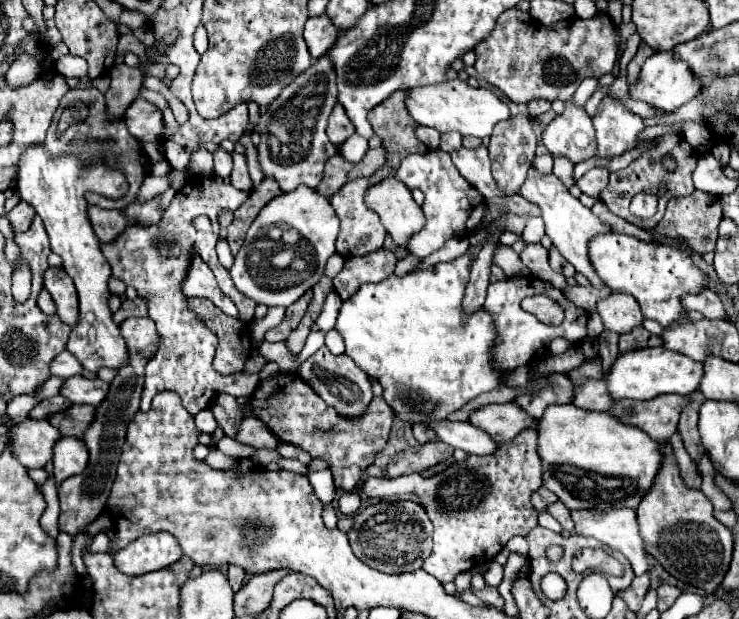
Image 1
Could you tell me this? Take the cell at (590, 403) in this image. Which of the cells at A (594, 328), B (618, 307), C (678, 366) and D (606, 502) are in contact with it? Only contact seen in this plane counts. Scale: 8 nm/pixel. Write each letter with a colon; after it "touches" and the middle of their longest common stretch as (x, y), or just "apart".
A: apart
B: apart
C: touches (608, 390)
D: touches (588, 409)

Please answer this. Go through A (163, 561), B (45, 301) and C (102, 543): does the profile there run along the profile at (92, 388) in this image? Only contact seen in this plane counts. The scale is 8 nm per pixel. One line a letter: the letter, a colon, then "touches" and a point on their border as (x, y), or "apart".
A: apart
B: apart
C: apart

